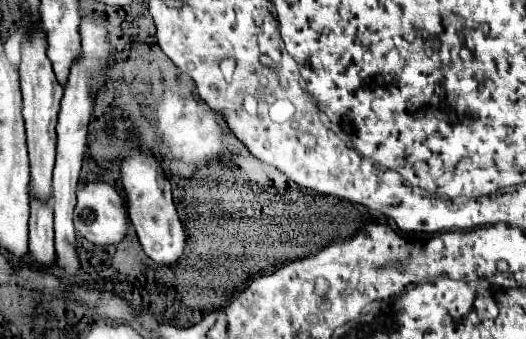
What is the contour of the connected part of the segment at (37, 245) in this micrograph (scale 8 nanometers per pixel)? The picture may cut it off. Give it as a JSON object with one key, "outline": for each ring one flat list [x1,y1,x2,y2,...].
{"outline":[[33,192,31,196,31,220,29,220,29,256,39,264,39,266,49,266,55,260,55,248,53,248,53,208,35,198]]}

